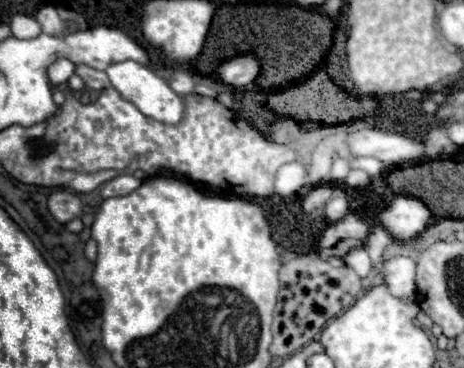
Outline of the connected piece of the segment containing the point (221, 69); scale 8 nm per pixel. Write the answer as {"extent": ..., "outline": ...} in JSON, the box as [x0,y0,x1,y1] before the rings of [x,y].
{"extent":[217,55,261,87],"outline":[[[239,55],[233,59],[223,61],[217,67],[217,75],[223,83],[231,85],[231,87],[245,87],[251,85],[261,73],[261,63],[255,55]]]}

